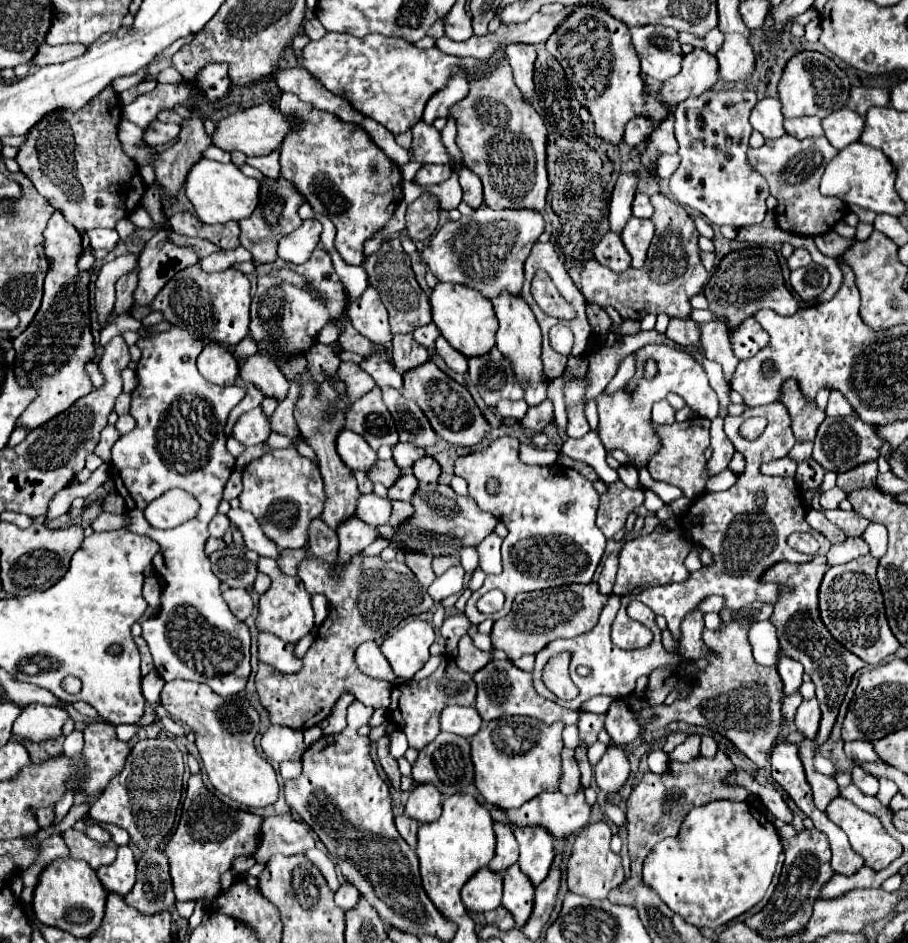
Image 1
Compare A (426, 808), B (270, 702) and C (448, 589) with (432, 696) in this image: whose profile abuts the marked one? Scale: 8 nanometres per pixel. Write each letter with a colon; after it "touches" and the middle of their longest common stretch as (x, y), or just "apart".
A: apart
B: touches (390, 696)
C: apart

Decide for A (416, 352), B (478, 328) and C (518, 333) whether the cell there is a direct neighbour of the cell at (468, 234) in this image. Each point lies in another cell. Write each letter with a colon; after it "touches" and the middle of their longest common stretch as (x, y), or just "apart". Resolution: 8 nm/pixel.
A: apart
B: touches (466, 286)
C: touches (507, 292)

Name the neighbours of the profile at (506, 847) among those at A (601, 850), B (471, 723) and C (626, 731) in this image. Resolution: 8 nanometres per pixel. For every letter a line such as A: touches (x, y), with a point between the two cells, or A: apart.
A: apart
B: apart
C: apart

